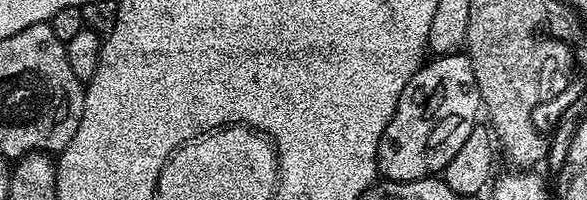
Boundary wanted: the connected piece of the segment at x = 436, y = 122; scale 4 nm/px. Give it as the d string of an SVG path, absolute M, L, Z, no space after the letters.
M464 53L438 55L421 66L410 78L401 94L394 116L386 125L385 132L378 144L380 175L386 181L412 182L413 180L434 177L445 170L458 149L465 144L479 118L477 114L483 101L477 88L476 76L469 57Z

